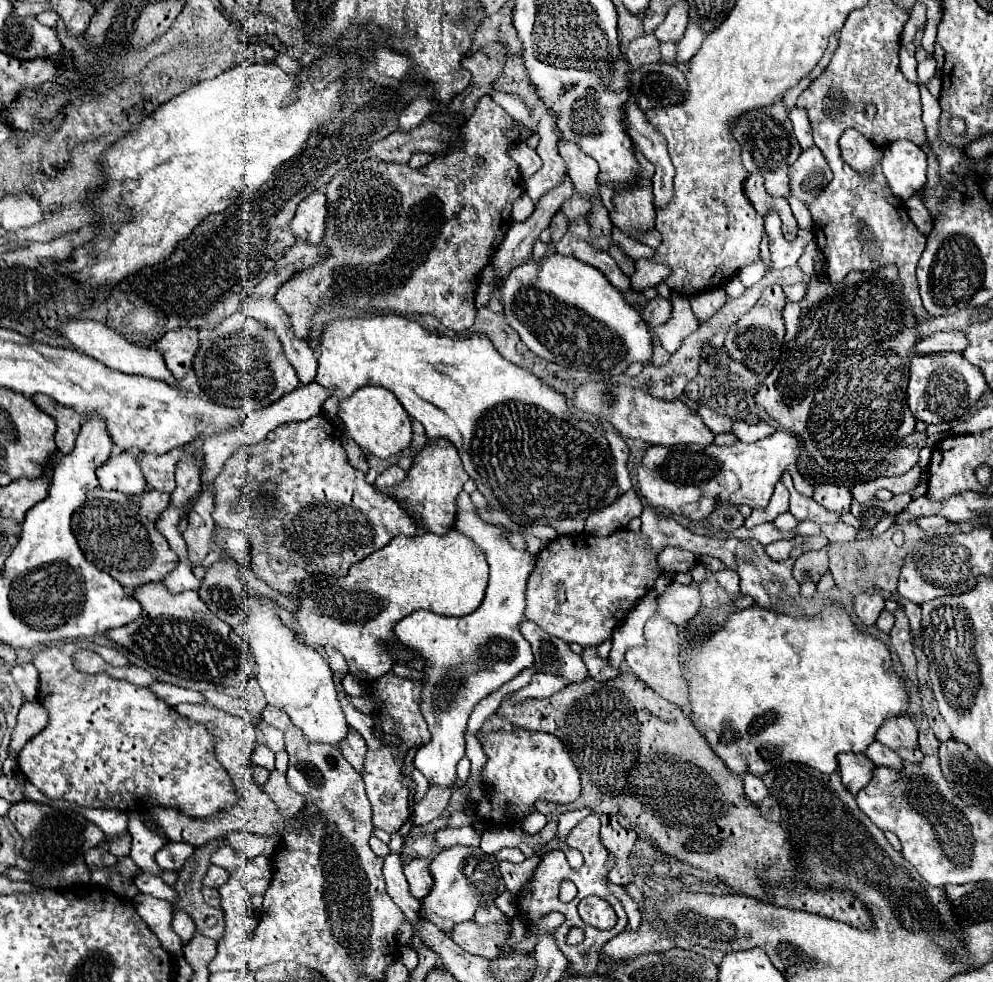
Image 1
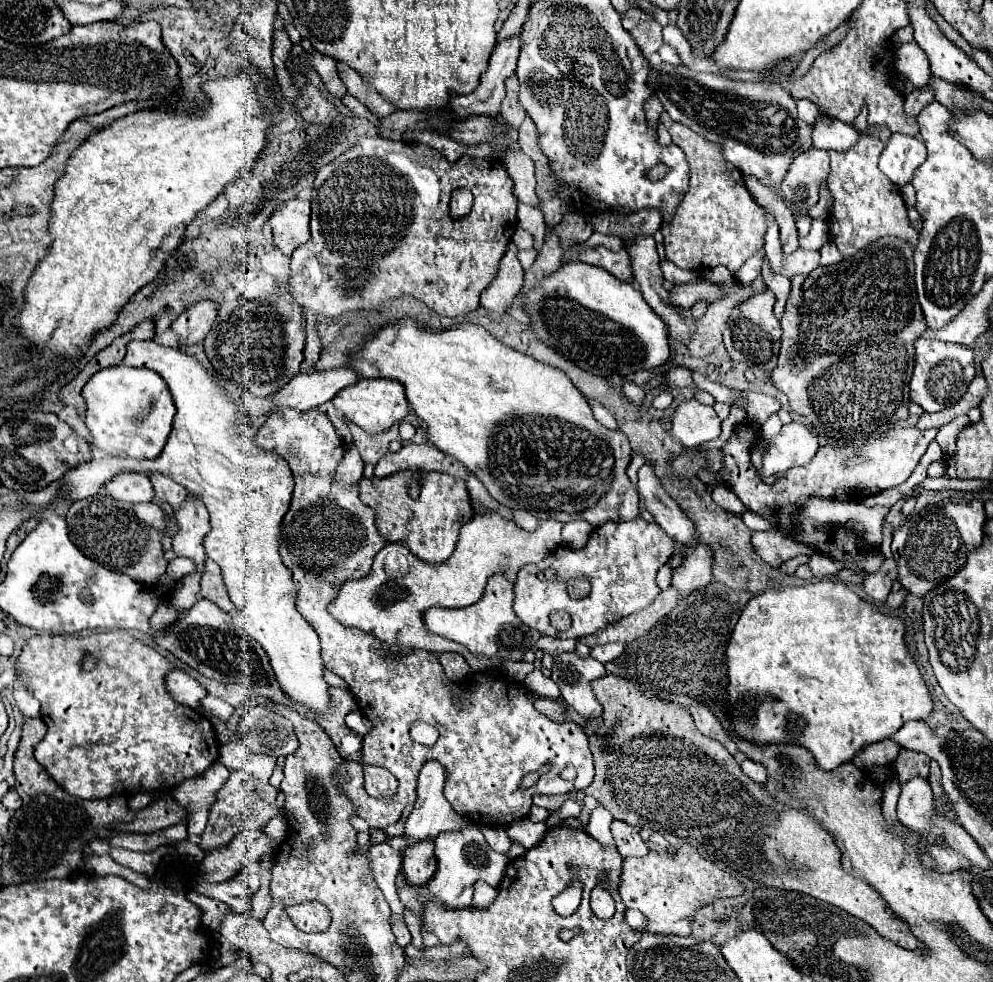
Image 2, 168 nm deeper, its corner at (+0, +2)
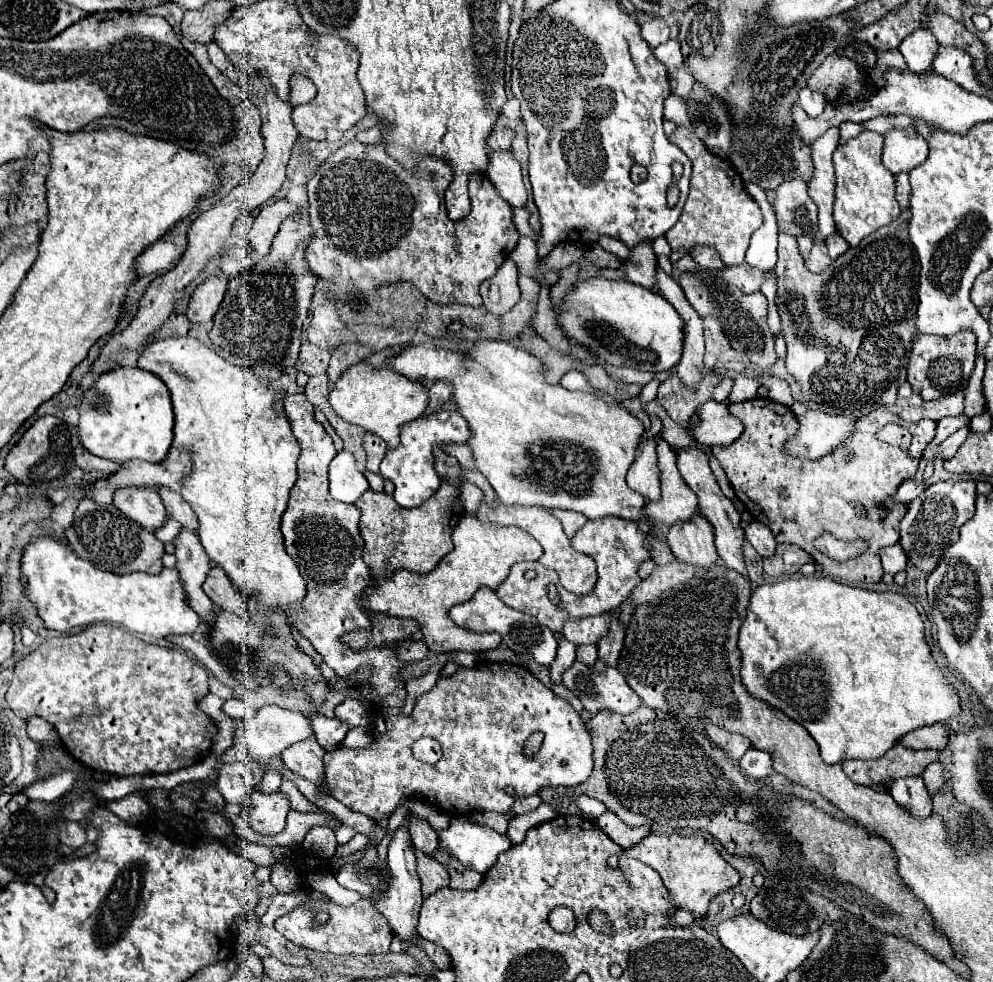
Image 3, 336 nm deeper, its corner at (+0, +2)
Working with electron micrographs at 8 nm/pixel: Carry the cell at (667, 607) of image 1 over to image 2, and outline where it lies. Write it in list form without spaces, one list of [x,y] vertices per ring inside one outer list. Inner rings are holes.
[[[697,542],[697,546],[683,546],[683,564],[673,570],[673,586],[681,596],[699,586],[707,586],[707,582],[711,582],[711,566],[711,546],[703,542]]]

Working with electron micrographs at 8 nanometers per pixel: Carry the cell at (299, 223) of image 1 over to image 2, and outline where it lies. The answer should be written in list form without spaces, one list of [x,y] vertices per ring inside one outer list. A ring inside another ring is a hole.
[[[297,198],[283,202],[271,212],[267,224],[273,232],[273,244],[285,256],[291,256],[297,246],[305,244],[311,238],[309,214],[311,214],[309,200],[297,200]]]

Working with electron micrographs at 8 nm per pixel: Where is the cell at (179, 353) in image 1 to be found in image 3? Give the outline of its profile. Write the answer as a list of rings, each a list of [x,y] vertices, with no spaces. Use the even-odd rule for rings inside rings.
[[[213,276],[207,282],[203,282],[199,286],[199,290],[193,292],[189,308],[185,312],[189,322],[201,324],[201,322],[213,320],[223,296],[225,296],[225,288],[227,288],[227,278]]]

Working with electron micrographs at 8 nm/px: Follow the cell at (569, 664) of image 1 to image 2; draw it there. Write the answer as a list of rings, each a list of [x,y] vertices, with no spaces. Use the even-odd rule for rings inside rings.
[[[565,652],[559,658],[555,656],[555,664],[551,668],[551,678],[559,686],[561,696],[585,718],[601,716],[601,704],[591,690],[591,682],[605,676],[605,666],[587,656],[581,658],[573,652]]]

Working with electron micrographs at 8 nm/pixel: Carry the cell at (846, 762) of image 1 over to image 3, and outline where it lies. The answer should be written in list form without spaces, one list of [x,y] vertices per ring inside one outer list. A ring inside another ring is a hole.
[[[927,726],[927,728],[917,728],[915,732],[909,732],[905,734],[897,744],[901,746],[907,746],[907,748],[915,748],[915,750],[943,750],[945,744],[947,744],[947,734],[949,734],[949,728],[945,726]]]

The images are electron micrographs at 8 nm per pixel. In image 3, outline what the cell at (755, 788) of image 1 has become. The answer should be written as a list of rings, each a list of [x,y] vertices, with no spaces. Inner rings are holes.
[[[749,748],[743,754],[743,758],[739,760],[739,768],[743,770],[743,774],[747,774],[751,778],[757,778],[757,780],[765,780],[775,772],[771,756],[767,752],[755,750],[755,748]]]

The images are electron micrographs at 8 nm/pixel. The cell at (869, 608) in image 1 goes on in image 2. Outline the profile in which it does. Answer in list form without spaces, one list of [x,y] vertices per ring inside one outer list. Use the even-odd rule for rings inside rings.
[[[889,556],[883,560],[883,564],[877,572],[865,576],[863,588],[875,604],[881,604],[887,600],[887,594],[891,592],[891,584],[895,578],[897,578],[897,562]]]

